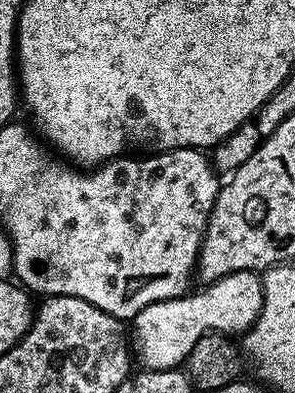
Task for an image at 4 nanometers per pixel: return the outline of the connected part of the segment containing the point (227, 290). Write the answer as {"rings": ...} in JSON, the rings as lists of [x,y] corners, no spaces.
{"rings":[[[231,272],[210,282],[203,289],[150,304],[131,319],[129,348],[134,362],[142,370],[169,370],[182,366],[194,344],[206,332],[220,332],[224,335],[247,332],[263,309],[263,282],[256,272]]]}

